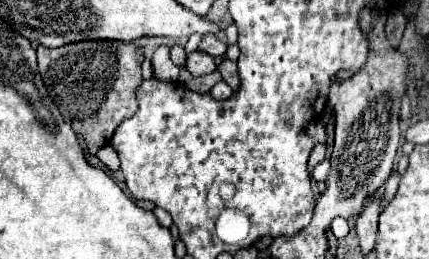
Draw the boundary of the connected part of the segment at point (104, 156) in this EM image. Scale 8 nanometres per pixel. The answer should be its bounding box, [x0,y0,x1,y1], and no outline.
[96,145,120,171]

